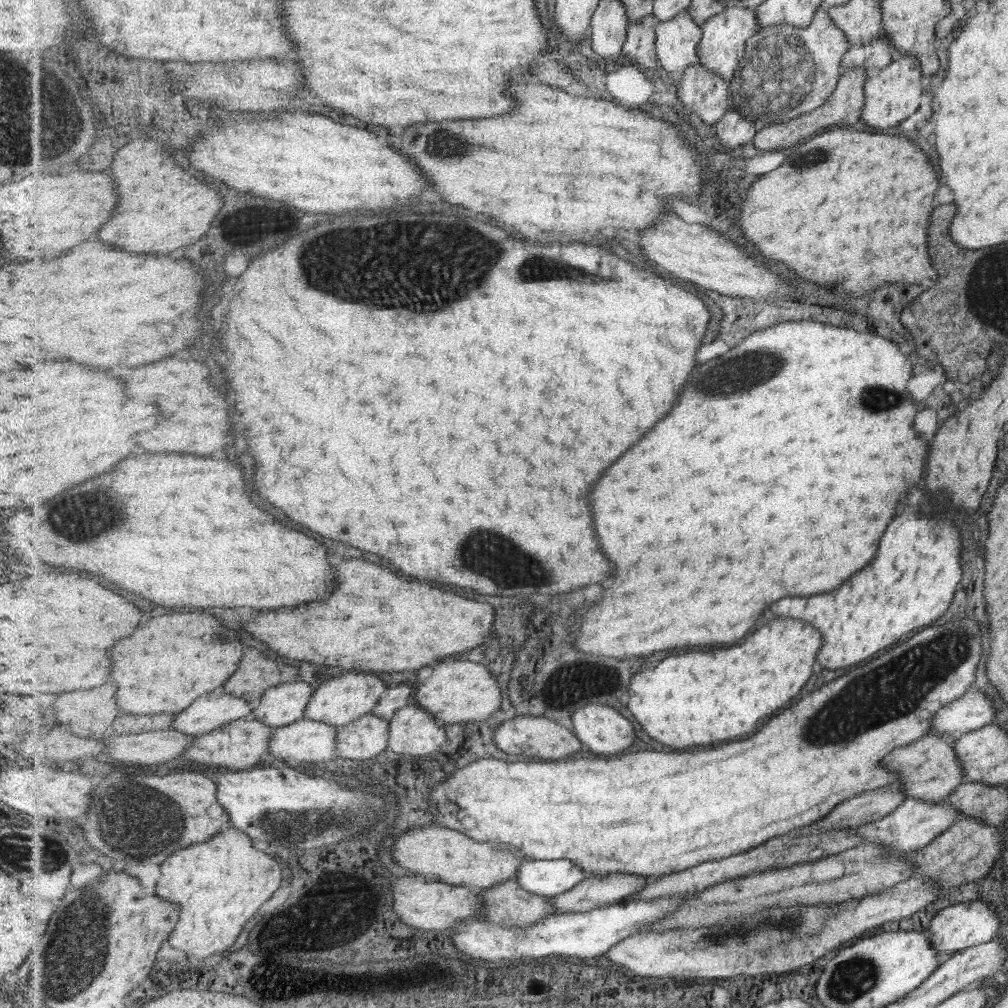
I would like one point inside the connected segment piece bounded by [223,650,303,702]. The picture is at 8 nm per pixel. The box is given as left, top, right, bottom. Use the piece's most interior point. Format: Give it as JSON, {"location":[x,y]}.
{"location":[258,673]}

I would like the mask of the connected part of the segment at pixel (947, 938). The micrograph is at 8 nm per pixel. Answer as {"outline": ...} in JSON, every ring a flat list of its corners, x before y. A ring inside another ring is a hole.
{"outline":[[970,900,966,902,949,905,937,911,925,933,931,938,931,945,944,955,952,955,957,951,974,947,987,941,994,940,999,931,999,914,991,909,987,903,980,900]]}

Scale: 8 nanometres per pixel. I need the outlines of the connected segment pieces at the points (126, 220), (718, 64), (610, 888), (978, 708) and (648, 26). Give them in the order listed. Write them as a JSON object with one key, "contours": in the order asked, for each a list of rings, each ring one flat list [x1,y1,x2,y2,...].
{"contours":[[[137,140,125,146,123,150,119,150,113,160,113,176,119,188,119,204,115,208,115,214,109,218,109,222,105,222,103,228,99,230,99,240,111,242,115,248,125,252,159,254,193,244,201,240,203,234,207,234,207,230,211,228,211,220,223,208,223,198,217,194,217,190,205,184,203,180,199,180,197,176,193,176,191,172,187,172,183,166,179,166,171,158,171,150,157,142]],[[747,8,724,9,723,12,713,16,704,22,703,39,699,41,699,64,721,74,723,80,728,81,739,72,739,65,743,62,745,56,745,44,755,33,761,32,762,27,759,25,759,17,756,16,756,10]],[[613,872,609,876,589,876,571,890,549,897,561,913,589,912,627,903,656,878]],[[972,689,936,712,928,734,949,734,956,739,962,734,989,725,993,718,995,710,992,698]],[[647,16,641,22,631,23,623,54,625,54,633,66,639,66,643,70,652,71,657,66,657,17]]]}

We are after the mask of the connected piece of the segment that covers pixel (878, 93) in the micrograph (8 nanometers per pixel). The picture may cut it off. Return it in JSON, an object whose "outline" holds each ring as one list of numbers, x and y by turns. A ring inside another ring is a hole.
{"outline":[[897,55,888,65,878,73,867,79,867,106,863,109,863,122,867,123,870,130,885,130,907,116,911,116,917,108,917,100,921,96,921,78,919,78,919,60,911,55]]}

